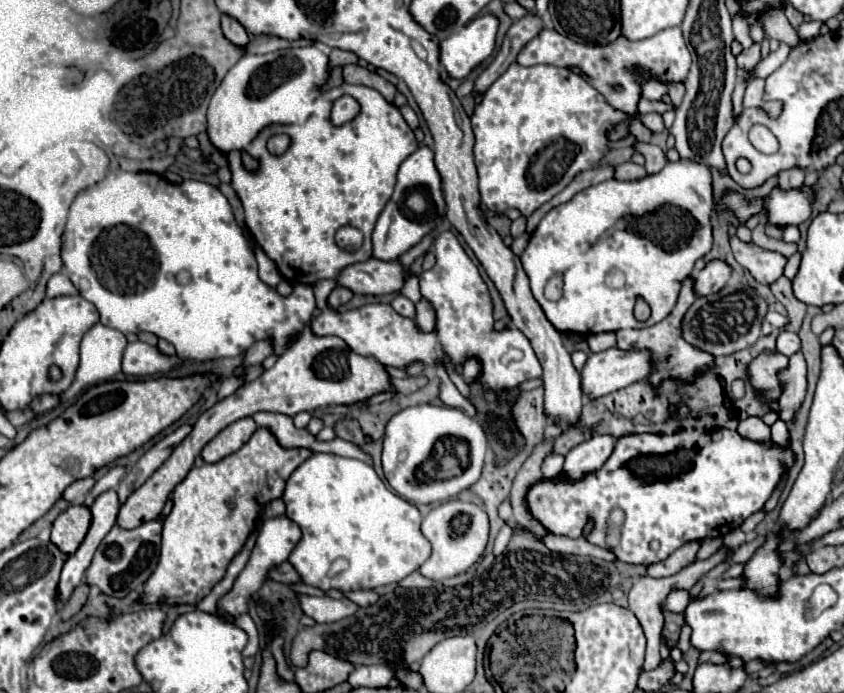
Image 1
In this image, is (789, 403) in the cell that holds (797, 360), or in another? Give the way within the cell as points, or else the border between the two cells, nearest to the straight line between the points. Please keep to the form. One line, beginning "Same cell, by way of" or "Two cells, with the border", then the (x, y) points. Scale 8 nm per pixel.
Same cell, by way of (798, 382)

